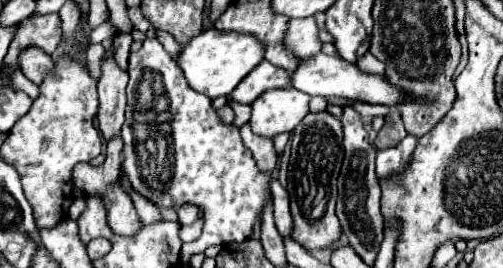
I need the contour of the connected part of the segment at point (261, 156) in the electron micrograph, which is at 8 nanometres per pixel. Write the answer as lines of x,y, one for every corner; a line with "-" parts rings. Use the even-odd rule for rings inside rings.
248,123
240,127
240,133
242,133
242,139
244,139
244,145
252,151
258,169
272,173
272,169
274,169
274,165
276,165
276,159
278,159
272,139
270,139
270,137
254,135

